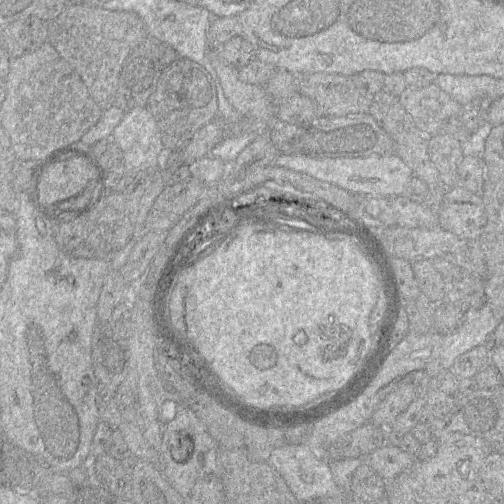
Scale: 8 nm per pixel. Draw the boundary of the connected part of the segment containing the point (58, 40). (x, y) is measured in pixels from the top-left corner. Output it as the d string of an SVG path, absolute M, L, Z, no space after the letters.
M79 3L67 5L55 19L48 22L47 42L78 73L93 100L104 111L114 106L125 59L147 36L147 28L136 13Z

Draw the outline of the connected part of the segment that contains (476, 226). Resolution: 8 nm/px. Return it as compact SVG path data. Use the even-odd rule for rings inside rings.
M460 185L446 190L437 215L442 229L464 239L479 239L486 224L481 196Z

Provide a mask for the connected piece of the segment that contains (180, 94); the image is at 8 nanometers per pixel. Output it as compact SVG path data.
M178 58L163 69L156 89L145 106L157 123L164 153L178 149L201 127L217 117L218 99L215 82L200 64L187 58Z

